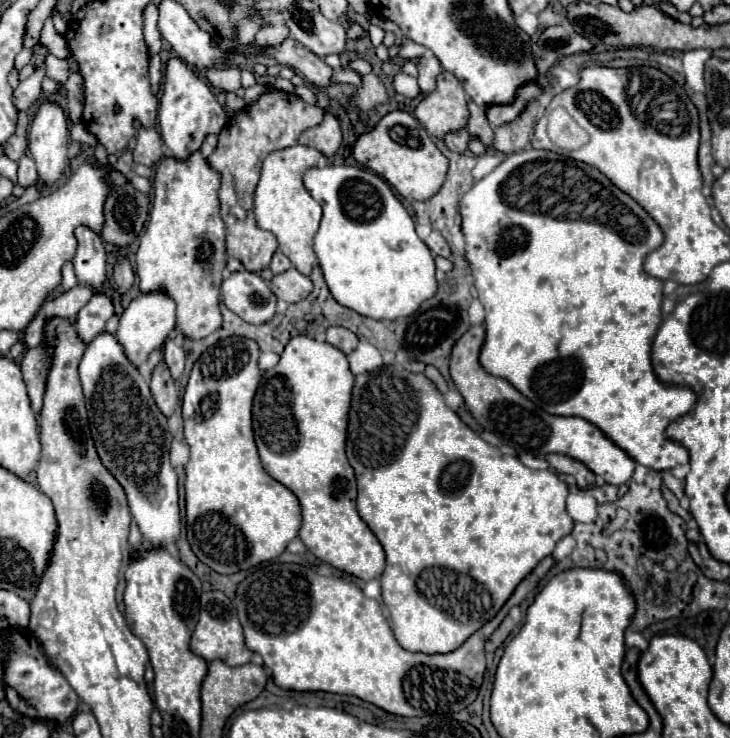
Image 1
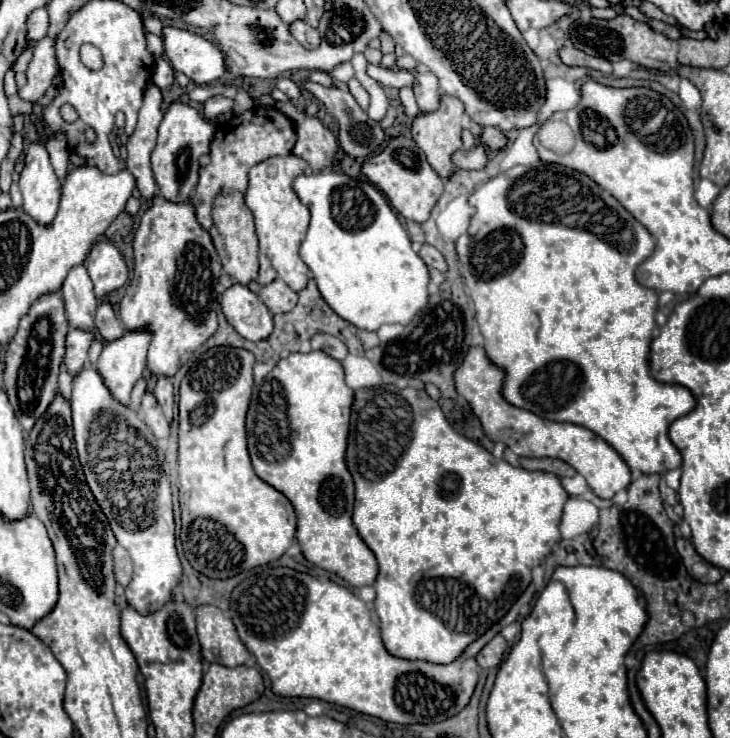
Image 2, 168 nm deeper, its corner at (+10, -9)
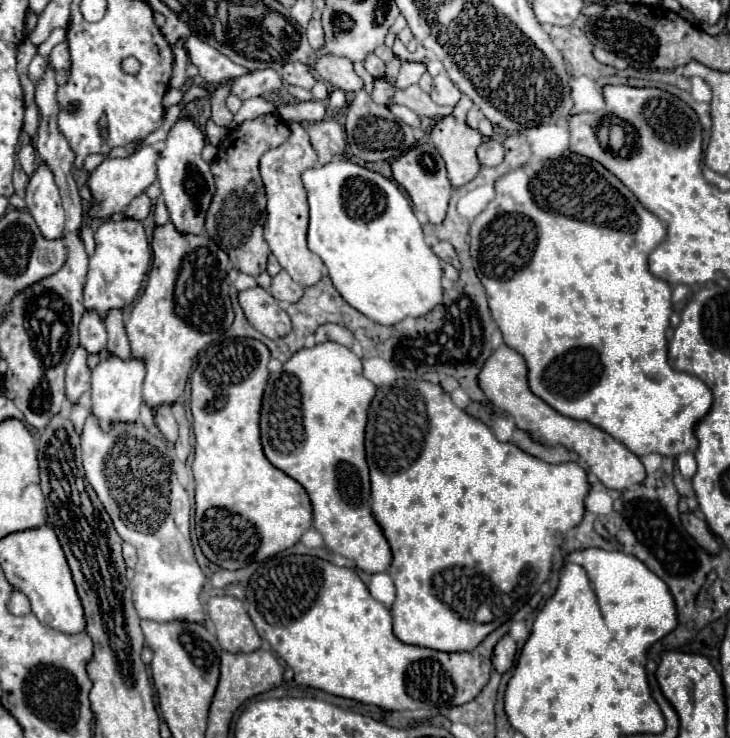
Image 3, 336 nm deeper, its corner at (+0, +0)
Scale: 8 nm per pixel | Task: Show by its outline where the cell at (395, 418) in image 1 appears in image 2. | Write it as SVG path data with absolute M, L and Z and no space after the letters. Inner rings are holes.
M380 384L378 388L360 388L354 392L352 416L350 416L350 434L346 448L346 466L354 478L356 486L356 504L354 504L354 526L366 546L374 552L378 560L378 578L374 582L376 600L374 610L380 618L380 632L386 650L392 656L406 660L426 660L434 664L450 664L456 660L464 648L482 636L492 624L496 624L516 602L516 598L526 590L532 580L532 568L538 566L558 544L560 540L560 516L564 502L568 500L566 490L562 488L558 476L550 472L530 472L524 468L514 468L506 460L496 460L488 450L474 444L472 440L458 434L448 420L444 418L436 400L432 400L424 390L416 388L398 388L394 384Z

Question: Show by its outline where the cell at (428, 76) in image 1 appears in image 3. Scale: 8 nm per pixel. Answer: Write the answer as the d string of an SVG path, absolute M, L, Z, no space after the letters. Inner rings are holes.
M442 73L442 75L434 77L434 89L432 89L432 93L430 93L430 97L432 97L434 103L454 107L454 105L460 101L460 95L462 95L462 93L456 89L456 85L450 81L448 75Z

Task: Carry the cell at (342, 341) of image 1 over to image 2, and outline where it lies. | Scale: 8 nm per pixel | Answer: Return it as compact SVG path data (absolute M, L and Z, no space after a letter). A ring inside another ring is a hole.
M316 334L312 338L312 350L322 350L326 352L328 356L332 356L334 360L344 360L346 354L348 354L348 348L342 340L338 340L336 336L330 336L330 334Z

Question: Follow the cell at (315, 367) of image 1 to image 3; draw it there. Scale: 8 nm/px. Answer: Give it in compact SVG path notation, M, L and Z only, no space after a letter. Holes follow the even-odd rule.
M326 341L312 349L300 349L284 363L282 371L270 375L260 411L262 447L268 461L308 491L314 507L314 529L320 531L326 547L356 561L366 573L388 571L392 563L390 545L370 513L370 477L364 453L364 431L374 395L376 385L362 375L362 359L348 347Z

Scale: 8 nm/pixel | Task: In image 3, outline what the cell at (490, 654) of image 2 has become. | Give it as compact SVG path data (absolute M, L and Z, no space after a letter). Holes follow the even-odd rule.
M504 635L504 639L500 639L500 643L494 647L494 669L502 675L506 673L512 665L514 665L514 657L516 657L516 643L510 635Z

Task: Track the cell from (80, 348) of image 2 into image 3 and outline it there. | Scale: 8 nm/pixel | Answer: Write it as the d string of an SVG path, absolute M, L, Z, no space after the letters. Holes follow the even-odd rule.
M78 347L68 363L68 369L66 369L66 399L70 403L78 403L84 393L90 391L90 369L86 365L86 359L88 359L88 353Z

